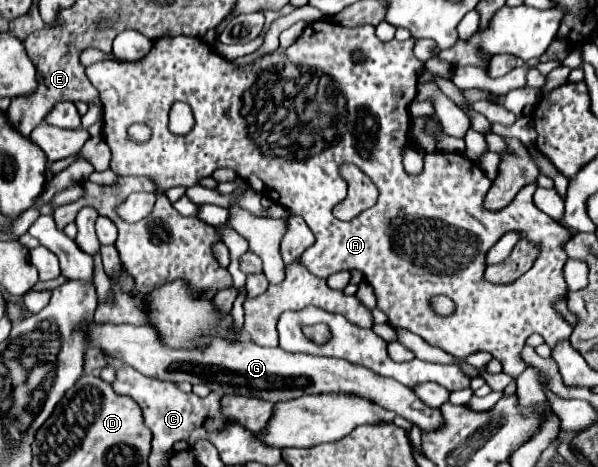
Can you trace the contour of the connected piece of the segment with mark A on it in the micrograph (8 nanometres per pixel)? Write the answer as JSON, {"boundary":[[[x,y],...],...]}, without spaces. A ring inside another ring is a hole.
{"boundary":[[[321,19],[307,25],[299,39],[285,51],[279,47],[277,51],[243,67],[237,67],[221,57],[199,37],[161,37],[141,61],[101,61],[87,67],[87,77],[99,91],[103,105],[103,135],[113,153],[111,169],[117,175],[153,177],[163,191],[175,185],[193,187],[219,167],[235,169],[237,175],[255,191],[259,179],[271,201],[287,207],[291,215],[301,215],[313,231],[315,245],[301,255],[301,263],[313,275],[327,279],[341,269],[363,271],[367,283],[375,289],[377,307],[389,317],[393,327],[407,329],[423,337],[429,345],[439,347],[459,359],[475,351],[491,351],[491,355],[501,361],[503,371],[517,379],[527,367],[527,363],[519,359],[519,353],[531,333],[543,335],[545,343],[553,347],[557,341],[569,339],[573,331],[573,327],[553,309],[553,303],[567,293],[567,283],[563,277],[563,265],[567,261],[563,245],[567,241],[567,231],[535,207],[535,183],[523,187],[509,207],[501,211],[487,211],[483,207],[483,199],[491,187],[491,181],[461,153],[435,151],[425,157],[425,169],[421,175],[409,175],[403,171],[401,149],[411,143],[407,108],[415,99],[417,77],[423,67],[423,63],[413,57],[411,47],[413,39],[398,41],[394,38],[389,43],[381,43],[375,35],[375,27],[371,25],[349,29]],[[355,49],[365,53],[365,63],[353,63],[351,55]],[[175,101],[187,103],[195,117],[193,129],[183,137],[167,131],[167,115]],[[135,121],[147,123],[153,129],[151,139],[143,145],[135,145],[123,137],[127,127]],[[343,163],[357,165],[379,189],[377,205],[363,211],[349,223],[335,219],[331,213],[331,209],[347,195],[347,181],[339,173]],[[509,231],[515,231],[521,239],[535,243],[539,247],[539,255],[533,267],[519,277],[519,281],[507,285],[487,283],[483,277],[485,255]],[[433,295],[447,295],[453,299],[457,305],[455,313],[451,317],[437,317],[429,309],[429,299]]]}

